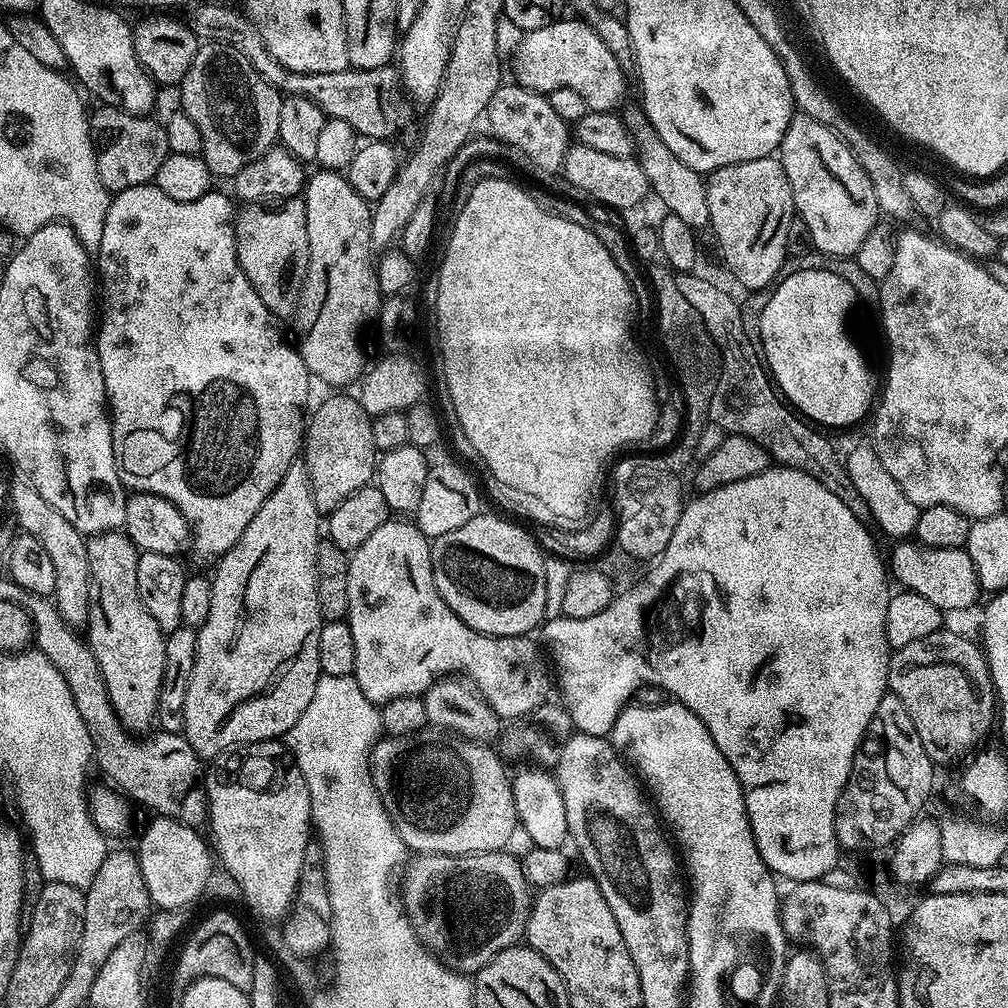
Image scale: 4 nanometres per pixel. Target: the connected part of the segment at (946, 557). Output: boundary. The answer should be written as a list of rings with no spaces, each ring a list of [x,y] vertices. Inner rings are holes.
[[[912,538],[893,544],[896,545],[892,548],[892,560],[890,556],[890,576],[895,583],[896,580],[900,583],[901,589],[930,598],[945,614],[960,612],[982,596],[979,574],[964,548],[925,548]]]

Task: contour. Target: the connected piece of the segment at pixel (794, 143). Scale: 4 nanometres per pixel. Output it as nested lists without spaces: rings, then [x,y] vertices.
[[[803,114],[793,115],[790,126],[786,130],[786,134],[782,138],[780,147],[778,149],[778,159],[780,165],[784,167],[786,178],[790,182],[790,190],[792,191],[792,203],[795,211],[798,213],[799,219],[806,222],[806,230],[810,230],[810,238],[812,239],[812,247],[818,253],[825,252],[828,256],[848,256],[848,258],[855,257],[858,246],[862,246],[862,241],[866,238],[866,234],[870,234],[870,230],[874,230],[874,226],[881,219],[882,213],[878,206],[878,198],[874,198],[874,186],[870,186],[870,178],[866,178],[866,170],[862,170],[862,166],[854,158],[851,152],[844,143],[840,141],[839,135],[833,129],[827,128],[824,124],[814,122],[814,118],[805,116]]]

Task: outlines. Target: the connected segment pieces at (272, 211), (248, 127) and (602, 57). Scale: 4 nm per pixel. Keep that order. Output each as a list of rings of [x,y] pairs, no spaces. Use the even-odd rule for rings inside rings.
[[[303,199],[277,200],[271,206],[261,202],[244,204],[236,213],[236,253],[246,274],[250,278],[250,286],[262,298],[262,302],[270,309],[273,317],[297,315],[300,298],[304,295],[304,279],[308,277],[308,259],[310,258],[310,242],[306,234],[306,206]]]
[[[201,43],[194,54],[194,62],[190,62],[190,70],[186,70],[183,80],[178,85],[182,110],[198,126],[202,133],[202,150],[206,166],[213,177],[228,176],[234,178],[246,166],[255,160],[261,160],[279,141],[278,114],[280,113],[281,93],[272,84],[260,77],[258,70],[241,52],[227,48],[225,44]]]
[[[579,18],[553,19],[551,24],[525,32],[514,57],[515,83],[532,92],[569,88],[579,94],[589,112],[616,112],[628,92],[626,73],[599,34]]]

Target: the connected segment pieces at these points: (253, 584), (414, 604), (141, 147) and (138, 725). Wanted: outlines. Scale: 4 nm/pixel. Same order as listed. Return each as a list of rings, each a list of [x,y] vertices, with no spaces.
[[[303,459],[290,462],[290,470],[282,474],[282,482],[274,486],[270,498],[262,502],[262,510],[250,518],[250,526],[242,530],[242,538],[234,542],[228,552],[219,557],[220,565],[216,573],[211,573],[212,593],[210,594],[210,614],[206,614],[206,622],[196,629],[196,653],[194,654],[194,670],[190,674],[190,686],[186,690],[186,706],[184,707],[183,736],[201,758],[215,758],[237,746],[257,744],[263,740],[280,740],[302,718],[302,710],[310,706],[310,698],[314,698],[314,686],[318,686],[322,675],[318,662],[318,634],[326,623],[318,606],[318,546],[322,539],[322,514],[314,502],[314,490],[310,486],[310,474]]]
[[[390,518],[385,524],[378,526],[378,530],[374,530],[374,534],[370,534],[370,538],[366,538],[366,542],[362,542],[362,546],[354,549],[348,557],[350,579],[346,585],[346,594],[350,594],[350,602],[348,603],[346,623],[348,623],[350,630],[354,634],[354,675],[358,686],[362,690],[362,694],[366,694],[366,698],[370,698],[372,704],[379,706],[390,702],[394,698],[419,696],[427,692],[437,674],[468,674],[464,672],[472,672],[472,676],[470,675],[471,683],[496,712],[497,716],[503,718],[505,721],[515,722],[530,715],[538,705],[545,703],[546,700],[544,687],[547,686],[548,680],[544,677],[544,664],[540,661],[540,652],[542,656],[541,645],[539,643],[536,645],[532,641],[533,637],[531,635],[491,636],[490,634],[482,634],[478,630],[466,626],[466,622],[462,622],[462,618],[458,618],[458,614],[454,614],[454,610],[450,610],[450,606],[446,606],[442,594],[438,594],[438,586],[434,582],[432,546],[429,537],[422,534],[422,530],[415,522],[408,521],[407,524],[404,520],[407,519]]]
[[[100,106],[97,109],[90,116],[90,131],[102,186],[115,194],[134,186],[153,183],[158,166],[162,166],[169,153],[163,123],[159,119],[151,120],[151,115],[123,112],[121,108]]]
[[[120,530],[115,532],[99,532],[99,534],[88,540],[88,557],[90,558],[90,578],[92,581],[90,582],[90,610],[88,611],[88,623],[86,625],[86,639],[90,650],[94,654],[94,658],[98,658],[98,666],[108,691],[108,697],[112,703],[112,709],[115,710],[116,716],[120,720],[121,727],[132,734],[144,732],[151,724],[155,725],[158,720],[162,676],[166,670],[166,633],[158,626],[158,622],[154,622],[154,617],[151,616],[150,610],[146,610],[146,606],[138,594],[138,558],[140,557],[140,552],[135,544],[133,544],[131,538]]]

